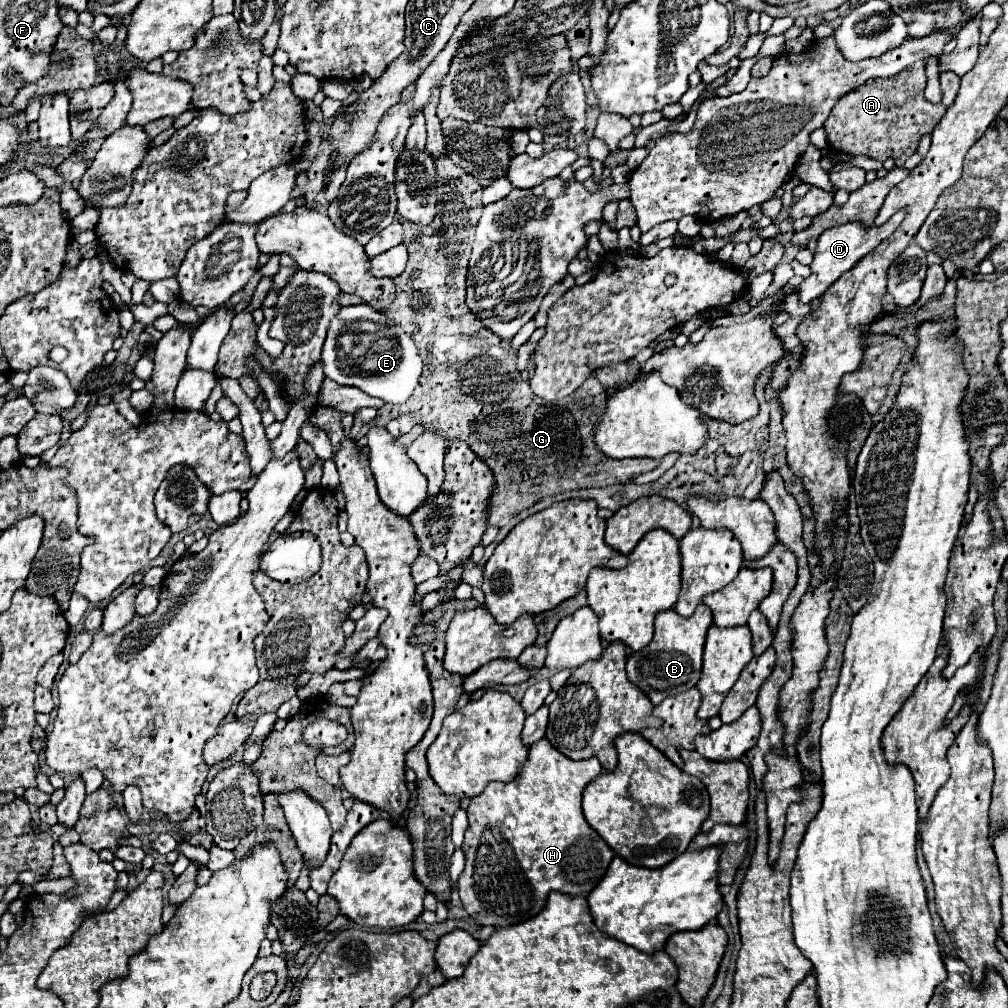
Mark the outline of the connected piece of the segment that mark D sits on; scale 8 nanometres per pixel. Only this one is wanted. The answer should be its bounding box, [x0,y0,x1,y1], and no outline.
[797,212,905,304]

